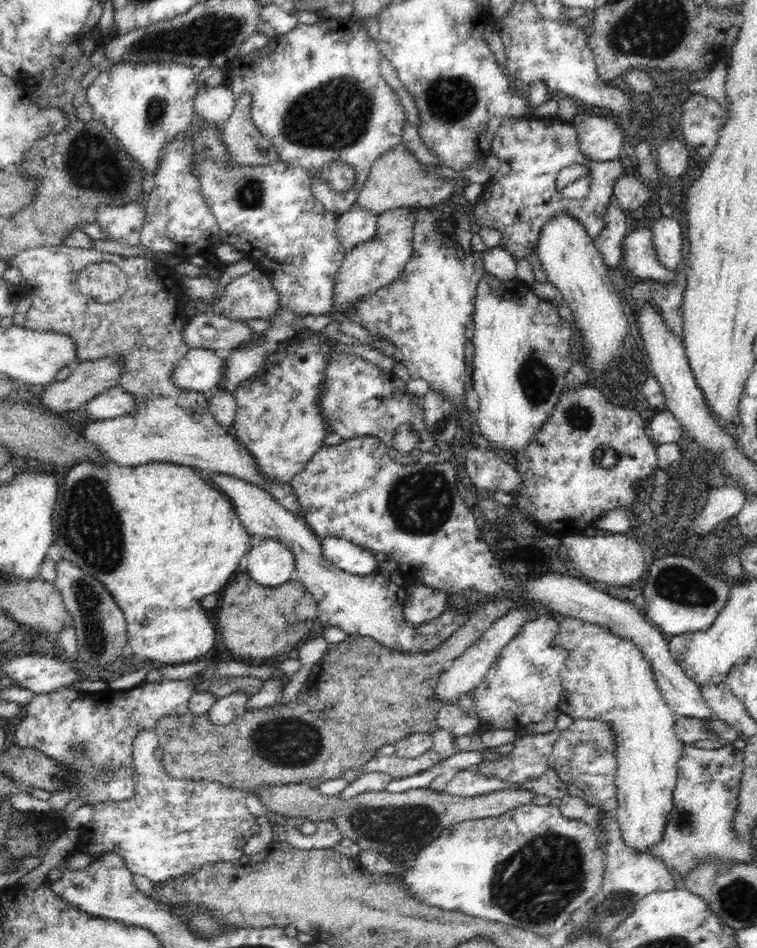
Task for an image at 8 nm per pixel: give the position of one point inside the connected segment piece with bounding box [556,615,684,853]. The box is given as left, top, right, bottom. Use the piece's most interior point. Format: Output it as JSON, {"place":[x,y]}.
{"place":[605,676]}

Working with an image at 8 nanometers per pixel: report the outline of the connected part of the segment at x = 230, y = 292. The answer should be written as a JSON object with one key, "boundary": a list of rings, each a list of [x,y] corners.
{"boundary":[[[259,268],[242,274],[224,287],[222,298],[214,300],[213,312],[237,321],[268,319],[279,309],[279,293],[269,275]]]}

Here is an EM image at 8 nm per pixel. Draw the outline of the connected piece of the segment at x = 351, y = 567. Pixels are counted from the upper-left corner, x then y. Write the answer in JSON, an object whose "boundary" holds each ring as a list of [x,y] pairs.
{"boundary":[[[329,536],[320,541],[326,560],[344,572],[364,576],[377,571],[379,562],[372,550],[351,544],[342,537]]]}

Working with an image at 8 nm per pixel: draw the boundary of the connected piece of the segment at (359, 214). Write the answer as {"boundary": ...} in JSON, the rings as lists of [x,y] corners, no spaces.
{"boundary":[[[352,208],[338,216],[336,224],[338,240],[346,250],[350,251],[375,235],[377,216],[366,208]]]}

